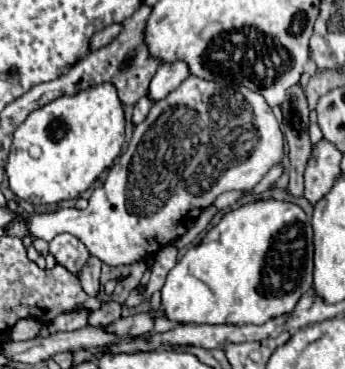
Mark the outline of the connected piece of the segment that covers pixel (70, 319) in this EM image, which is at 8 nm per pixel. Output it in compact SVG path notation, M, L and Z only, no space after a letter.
M73 310L69 314L61 314L61 316L57 316L57 320L53 320L49 324L49 332L55 334L55 332L63 332L63 330L83 328L87 324L87 318L89 318L87 310Z

